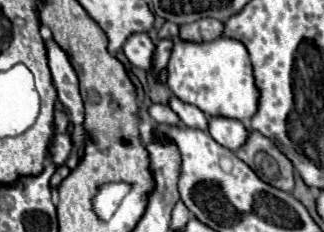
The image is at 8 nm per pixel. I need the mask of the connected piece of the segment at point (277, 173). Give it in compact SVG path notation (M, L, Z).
M252 131L248 141L236 151L236 155L244 163L248 163L250 169L254 169L254 173L262 181L266 181L266 183L270 183L282 191L288 191L288 193L294 189L292 163L262 133Z

